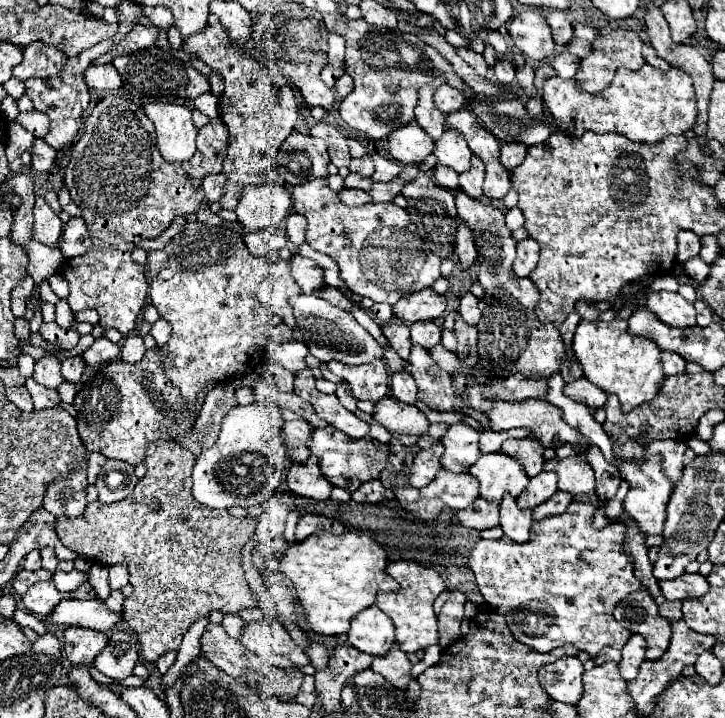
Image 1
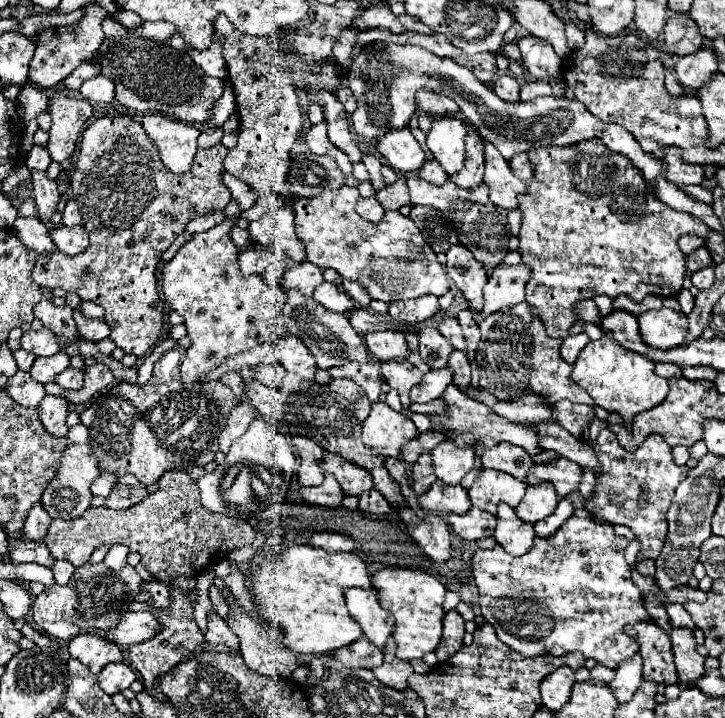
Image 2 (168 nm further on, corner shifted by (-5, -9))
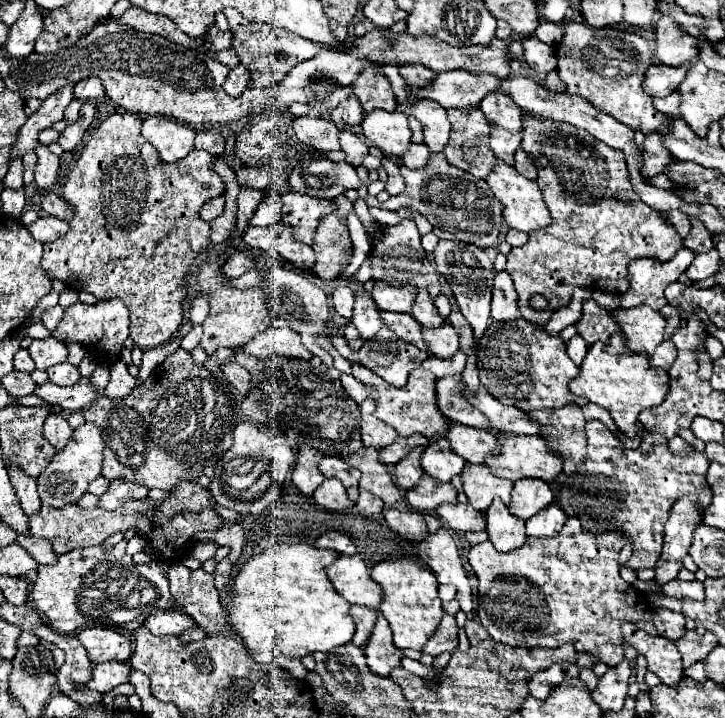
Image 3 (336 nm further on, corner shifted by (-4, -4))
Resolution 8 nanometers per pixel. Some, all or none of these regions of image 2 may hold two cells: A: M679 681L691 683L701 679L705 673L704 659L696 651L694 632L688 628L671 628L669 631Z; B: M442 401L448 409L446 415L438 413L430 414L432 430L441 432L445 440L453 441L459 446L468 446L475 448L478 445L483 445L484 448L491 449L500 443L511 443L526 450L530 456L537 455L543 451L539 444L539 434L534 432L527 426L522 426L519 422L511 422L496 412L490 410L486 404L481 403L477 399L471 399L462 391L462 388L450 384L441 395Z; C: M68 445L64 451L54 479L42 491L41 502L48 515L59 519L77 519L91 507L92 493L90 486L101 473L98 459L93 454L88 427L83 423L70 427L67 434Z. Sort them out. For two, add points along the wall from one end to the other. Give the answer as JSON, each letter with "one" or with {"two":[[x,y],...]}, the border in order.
{"A":"one","B":"one","C":"one"}

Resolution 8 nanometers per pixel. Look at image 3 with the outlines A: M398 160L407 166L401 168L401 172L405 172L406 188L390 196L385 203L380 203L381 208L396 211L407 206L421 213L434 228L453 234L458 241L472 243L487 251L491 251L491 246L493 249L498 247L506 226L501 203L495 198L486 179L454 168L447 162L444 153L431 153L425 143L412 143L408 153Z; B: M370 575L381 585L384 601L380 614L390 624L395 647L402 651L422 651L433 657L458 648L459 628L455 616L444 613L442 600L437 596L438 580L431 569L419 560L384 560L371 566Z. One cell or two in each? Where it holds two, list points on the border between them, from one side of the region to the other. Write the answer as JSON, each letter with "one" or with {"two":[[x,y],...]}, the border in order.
{"A":{"two":[[432,153],[426,165],[419,168],[407,168]]},"B":{"two":[[444,613],[438,626],[422,647],[422,651]]}}

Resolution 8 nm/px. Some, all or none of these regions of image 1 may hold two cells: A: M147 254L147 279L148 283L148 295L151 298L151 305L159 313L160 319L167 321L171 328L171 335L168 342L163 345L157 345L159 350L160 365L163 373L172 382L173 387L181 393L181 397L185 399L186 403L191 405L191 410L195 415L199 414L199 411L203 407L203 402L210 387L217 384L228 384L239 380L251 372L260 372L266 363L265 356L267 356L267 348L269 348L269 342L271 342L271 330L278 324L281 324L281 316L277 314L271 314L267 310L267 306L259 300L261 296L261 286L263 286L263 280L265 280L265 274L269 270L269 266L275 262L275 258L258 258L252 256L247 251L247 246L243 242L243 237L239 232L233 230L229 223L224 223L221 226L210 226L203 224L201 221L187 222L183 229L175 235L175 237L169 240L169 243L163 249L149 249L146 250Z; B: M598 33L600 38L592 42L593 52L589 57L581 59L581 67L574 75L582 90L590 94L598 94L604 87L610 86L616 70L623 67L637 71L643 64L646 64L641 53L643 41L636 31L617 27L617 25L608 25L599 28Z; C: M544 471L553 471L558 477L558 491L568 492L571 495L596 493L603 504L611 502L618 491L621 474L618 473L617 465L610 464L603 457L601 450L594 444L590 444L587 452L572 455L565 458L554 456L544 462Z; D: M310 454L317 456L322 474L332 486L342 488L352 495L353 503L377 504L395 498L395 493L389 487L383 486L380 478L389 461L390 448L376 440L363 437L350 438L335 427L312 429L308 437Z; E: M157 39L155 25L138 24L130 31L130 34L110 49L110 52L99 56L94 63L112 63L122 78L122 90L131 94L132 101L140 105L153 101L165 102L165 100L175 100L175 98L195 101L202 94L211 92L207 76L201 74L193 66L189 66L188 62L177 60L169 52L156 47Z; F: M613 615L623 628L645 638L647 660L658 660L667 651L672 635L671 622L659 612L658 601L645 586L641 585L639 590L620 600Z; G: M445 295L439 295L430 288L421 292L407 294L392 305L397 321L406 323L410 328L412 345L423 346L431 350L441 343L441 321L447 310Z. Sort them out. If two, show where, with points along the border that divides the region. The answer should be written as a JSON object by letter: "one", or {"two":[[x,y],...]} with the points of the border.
{"A":"one","B":"one","C":{"two":[[583,454],[586,461],[592,467],[596,492]]},"D":{"two":[[377,479],[365,481],[351,494]]},"E":{"two":[[155,47],[146,47],[126,55],[118,55],[112,62]]},"F":"one","G":{"two":[[438,322],[435,320],[422,320],[414,321],[408,325]]}}

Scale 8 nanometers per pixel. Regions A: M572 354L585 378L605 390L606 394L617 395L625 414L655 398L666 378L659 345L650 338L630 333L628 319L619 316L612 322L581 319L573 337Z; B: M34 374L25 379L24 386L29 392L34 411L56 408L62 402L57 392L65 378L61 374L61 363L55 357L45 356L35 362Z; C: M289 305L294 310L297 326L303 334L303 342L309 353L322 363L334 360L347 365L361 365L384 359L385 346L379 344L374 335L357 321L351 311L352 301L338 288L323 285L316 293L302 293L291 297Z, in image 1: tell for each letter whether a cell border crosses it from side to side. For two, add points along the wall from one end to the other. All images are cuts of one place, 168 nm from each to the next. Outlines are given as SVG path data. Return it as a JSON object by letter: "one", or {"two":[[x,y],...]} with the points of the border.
{"A":"one","B":{"two":[[32,376],[40,385],[55,389]]},"C":{"two":[[315,294],[338,307],[350,310]]}}

